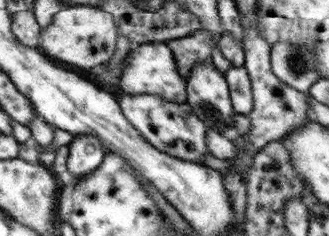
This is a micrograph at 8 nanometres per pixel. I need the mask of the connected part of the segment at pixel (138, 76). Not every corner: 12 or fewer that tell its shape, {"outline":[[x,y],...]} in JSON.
{"outline":[[164,42],[132,46],[118,87],[189,101],[186,79]]}

